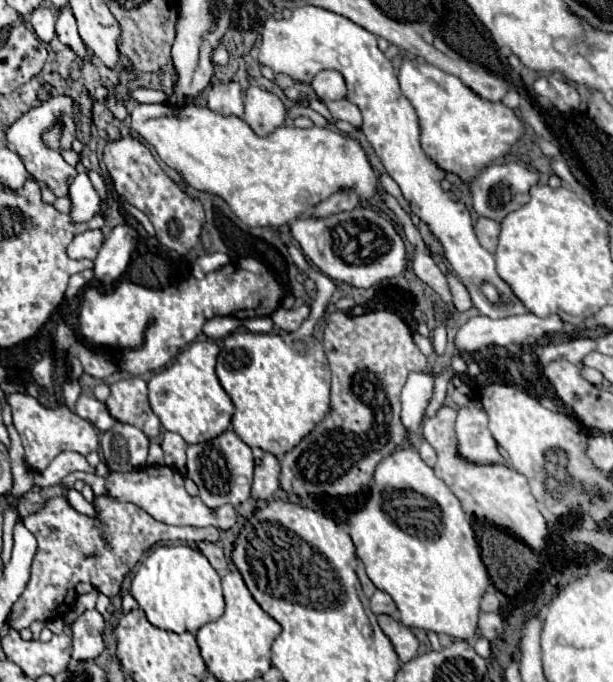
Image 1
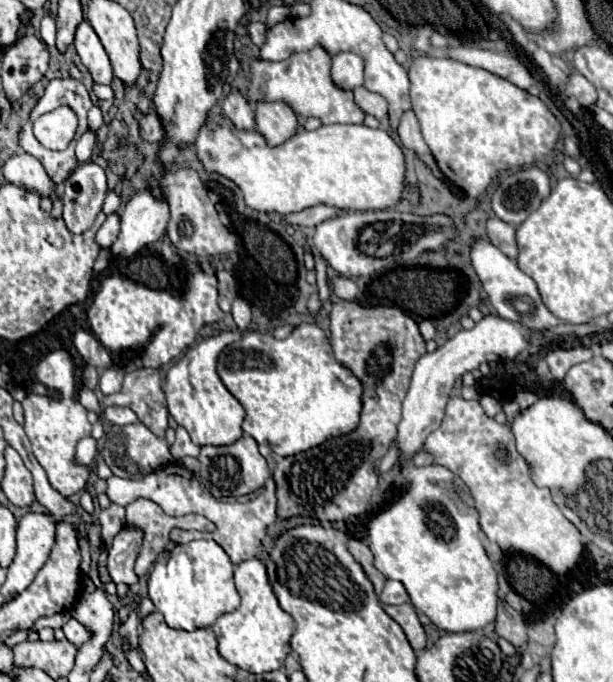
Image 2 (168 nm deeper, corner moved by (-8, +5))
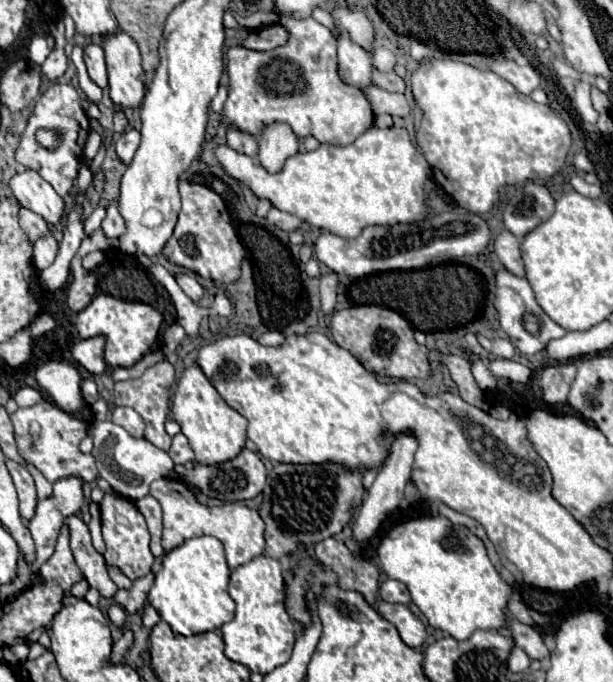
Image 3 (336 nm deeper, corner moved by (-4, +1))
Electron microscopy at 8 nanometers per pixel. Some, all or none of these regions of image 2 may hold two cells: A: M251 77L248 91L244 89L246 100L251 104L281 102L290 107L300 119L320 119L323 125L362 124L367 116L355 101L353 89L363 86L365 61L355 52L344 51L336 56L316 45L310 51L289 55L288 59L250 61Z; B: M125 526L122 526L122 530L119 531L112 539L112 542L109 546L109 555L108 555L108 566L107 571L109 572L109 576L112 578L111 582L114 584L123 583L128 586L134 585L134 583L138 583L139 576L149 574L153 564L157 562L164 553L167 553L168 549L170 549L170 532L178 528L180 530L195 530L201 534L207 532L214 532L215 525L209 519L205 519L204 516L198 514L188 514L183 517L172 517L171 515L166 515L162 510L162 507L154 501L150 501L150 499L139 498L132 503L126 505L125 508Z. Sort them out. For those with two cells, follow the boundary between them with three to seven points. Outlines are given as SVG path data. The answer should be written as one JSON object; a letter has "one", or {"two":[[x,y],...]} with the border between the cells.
{"A":{"two":[[333,56],[330,65],[330,75],[333,82],[341,88],[352,90]]},"B":{"two":[[125,526],[137,526],[143,533],[141,548],[134,562],[134,570],[139,575]]}}

